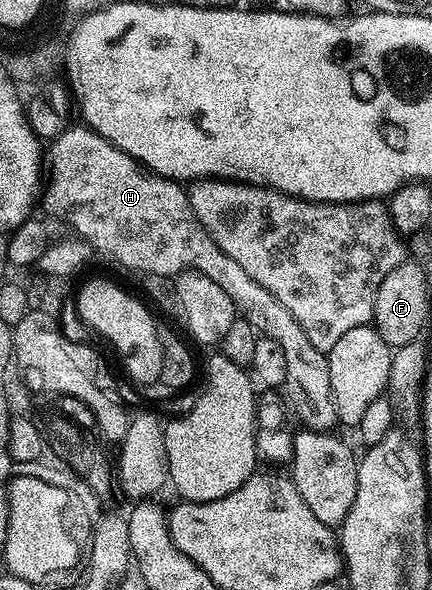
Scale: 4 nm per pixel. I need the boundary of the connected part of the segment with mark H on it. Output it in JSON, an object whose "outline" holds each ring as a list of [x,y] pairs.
{"outline":[[[86,125],[68,126],[67,130],[62,131],[57,138],[50,140],[49,143],[49,167],[51,163],[51,180],[45,183],[45,199],[47,195],[47,203],[59,215],[68,215],[71,223],[75,226],[74,234],[82,239],[84,243],[95,247],[107,259],[112,259],[115,263],[120,263],[123,267],[128,267],[131,271],[139,271],[140,276],[147,274],[161,274],[170,277],[178,276],[180,271],[190,269],[199,271],[205,277],[209,277],[209,281],[213,281],[222,291],[229,296],[229,301],[233,301],[235,306],[235,314],[240,319],[249,321],[249,325],[253,325],[253,329],[258,331],[260,336],[265,339],[277,341],[277,345],[281,345],[281,349],[285,349],[285,381],[283,382],[282,394],[287,394],[286,402],[289,404],[290,410],[295,410],[297,418],[303,422],[302,426],[308,431],[318,431],[320,433],[334,432],[337,427],[339,418],[337,417],[337,409],[333,405],[333,389],[329,385],[329,361],[327,360],[327,352],[317,349],[317,345],[313,345],[313,341],[309,341],[309,337],[305,337],[305,329],[301,329],[301,325],[297,325],[297,321],[293,321],[293,313],[289,313],[289,309],[285,309],[285,305],[281,305],[281,301],[277,301],[277,297],[273,297],[273,293],[269,293],[269,289],[265,289],[263,285],[257,285],[257,281],[253,281],[253,277],[249,277],[249,273],[245,273],[245,269],[241,269],[241,265],[237,265],[237,261],[233,261],[233,257],[229,257],[229,253],[221,253],[221,249],[217,245],[217,241],[213,241],[213,237],[209,237],[207,230],[201,225],[201,221],[197,221],[197,217],[191,208],[191,202],[184,190],[176,180],[166,179],[160,175],[155,175],[151,171],[144,169],[133,157],[129,157],[129,153],[125,153],[121,149],[109,142],[105,137],[101,137],[96,131],[91,130]]]}

